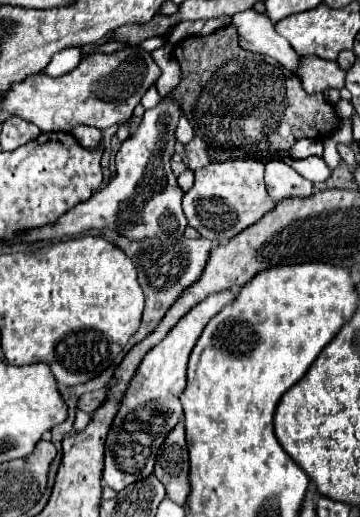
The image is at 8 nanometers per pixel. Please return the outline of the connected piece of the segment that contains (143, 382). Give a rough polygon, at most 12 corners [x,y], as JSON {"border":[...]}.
{"border":[[209,294],[145,354],[105,442],[115,492],[183,418],[189,354],[233,298]]}

